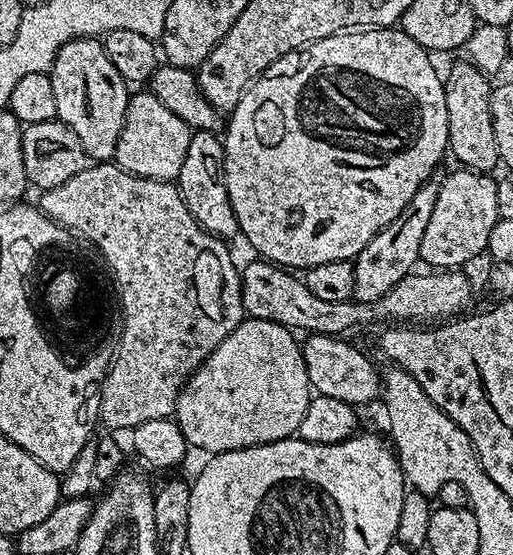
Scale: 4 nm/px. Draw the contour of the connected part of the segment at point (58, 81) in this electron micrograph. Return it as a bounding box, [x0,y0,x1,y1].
[48,37,131,160]

